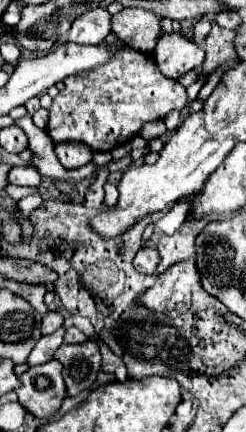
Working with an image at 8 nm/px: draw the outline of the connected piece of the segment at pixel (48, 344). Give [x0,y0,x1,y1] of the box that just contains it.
[27,330,65,366]

